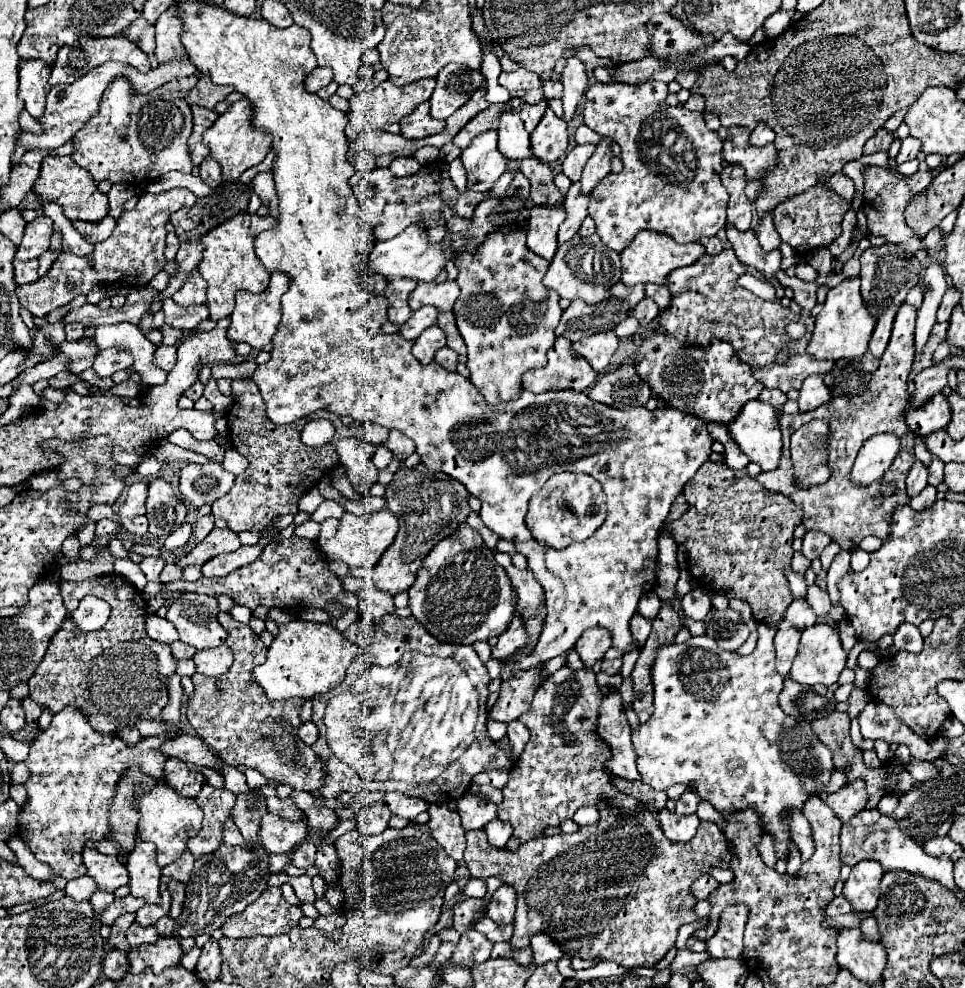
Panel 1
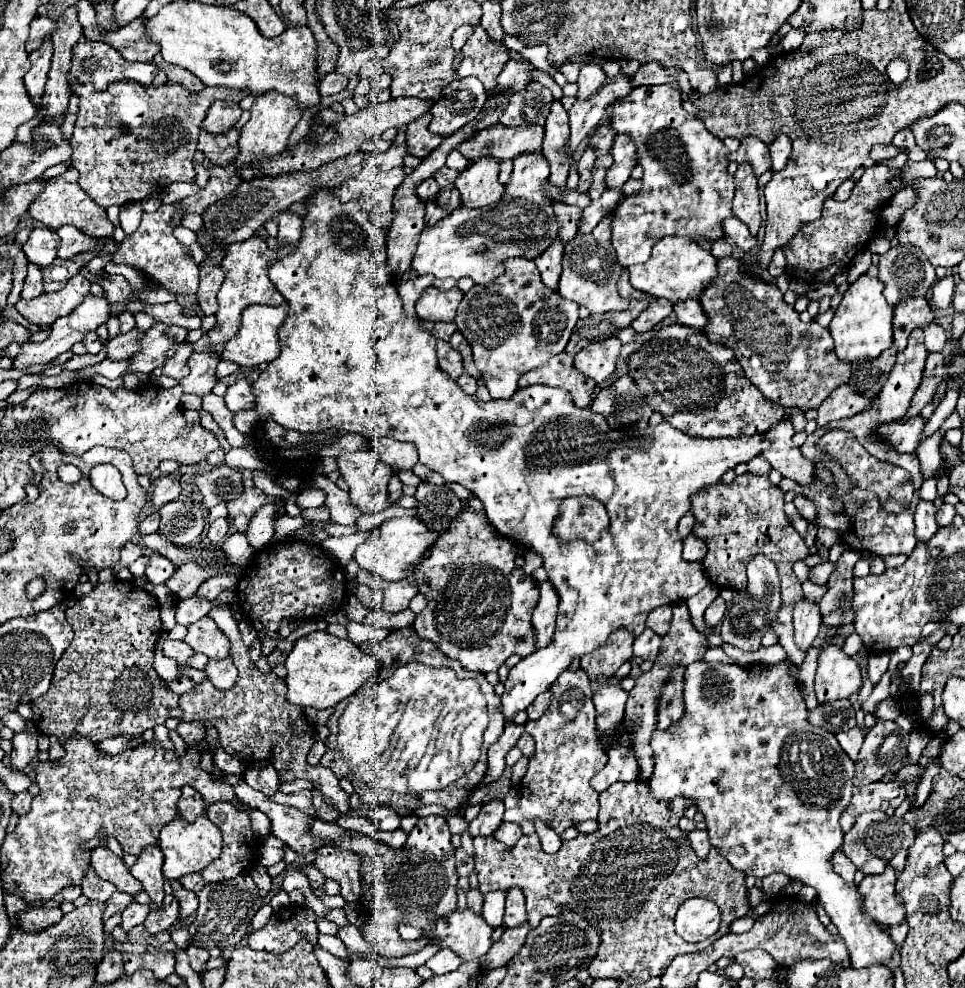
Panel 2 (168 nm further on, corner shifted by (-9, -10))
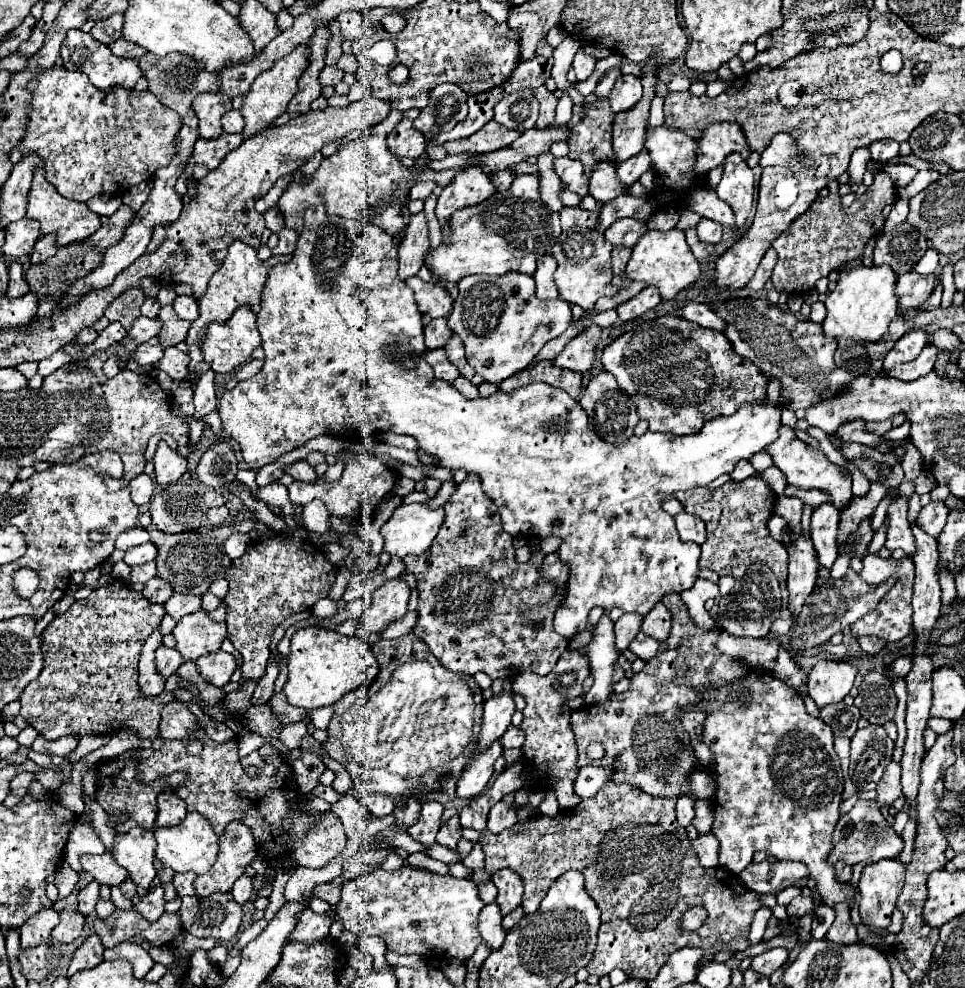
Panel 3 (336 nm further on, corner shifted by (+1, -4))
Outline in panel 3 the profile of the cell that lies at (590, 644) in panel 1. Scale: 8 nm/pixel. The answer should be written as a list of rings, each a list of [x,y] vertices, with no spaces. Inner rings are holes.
[[[624,613],[618,621],[616,621],[616,647],[618,651],[624,651],[630,641],[640,633],[644,617],[640,613]]]

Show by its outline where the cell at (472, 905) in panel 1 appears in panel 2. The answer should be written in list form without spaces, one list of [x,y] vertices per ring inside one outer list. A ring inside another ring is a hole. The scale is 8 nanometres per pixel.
[[[470,889],[468,893],[468,909],[476,915],[482,915],[482,893],[478,889]]]

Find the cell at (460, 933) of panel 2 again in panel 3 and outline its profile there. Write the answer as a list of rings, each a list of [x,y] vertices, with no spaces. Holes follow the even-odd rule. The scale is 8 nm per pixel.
[[[410,865],[384,871],[376,869],[370,877],[362,877],[362,881],[348,881],[342,885],[342,901],[334,907],[336,915],[340,917],[342,925],[352,931],[356,937],[370,937],[376,935],[384,939],[390,951],[400,955],[418,953],[428,959],[460,959],[466,961],[474,955],[476,947],[482,943],[478,933],[478,915],[484,903],[478,897],[478,887],[470,879],[454,879],[452,875],[438,875],[426,869],[414,869]]]

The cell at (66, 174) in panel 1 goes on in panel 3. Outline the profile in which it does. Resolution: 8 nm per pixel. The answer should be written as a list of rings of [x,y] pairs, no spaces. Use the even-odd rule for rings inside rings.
[[[34,169],[34,181],[32,181],[32,189],[28,191],[28,211],[26,211],[26,217],[30,219],[36,219],[40,223],[40,231],[42,231],[42,237],[44,235],[56,235],[56,245],[62,247],[62,245],[68,245],[68,243],[74,243],[74,241],[82,241],[86,237],[90,237],[94,231],[100,229],[100,215],[92,213],[86,203],[78,203],[78,201],[72,201],[72,199],[66,199],[62,197],[42,175],[42,169]]]

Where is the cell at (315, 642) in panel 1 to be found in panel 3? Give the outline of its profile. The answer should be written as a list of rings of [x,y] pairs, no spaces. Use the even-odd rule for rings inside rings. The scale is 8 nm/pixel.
[[[300,627],[290,639],[288,683],[284,687],[284,695],[290,705],[312,711],[334,705],[340,697],[360,685],[370,685],[376,675],[378,661],[372,653],[372,647],[364,639],[356,635],[346,637],[322,627]]]

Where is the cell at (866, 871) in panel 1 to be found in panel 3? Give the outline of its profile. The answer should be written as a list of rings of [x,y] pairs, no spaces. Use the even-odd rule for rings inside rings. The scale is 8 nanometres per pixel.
[[[882,859],[864,867],[860,891],[860,917],[872,929],[886,929],[896,899],[904,887],[906,867],[898,859]]]

